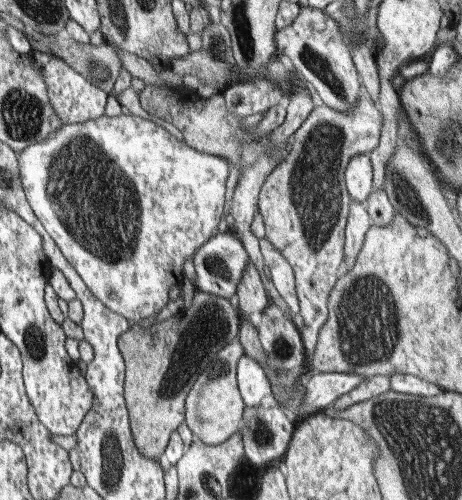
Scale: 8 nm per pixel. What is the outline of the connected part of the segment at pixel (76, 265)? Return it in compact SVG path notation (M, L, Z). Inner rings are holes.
M131 114L65 123L44 140L44 145L29 145L23 151L19 154L19 166L28 203L87 288L108 310L122 315L130 325L164 309L170 289L174 285L182 286L184 261L193 259L197 249L218 233L218 223L226 205L226 179L230 175L231 164L227 157L200 153L185 141L177 140L164 127ZM48 147L54 153L50 155L50 181L46 181L46 189L40 195L40 191L34 191L32 183L24 181L23 151L48 151Z

